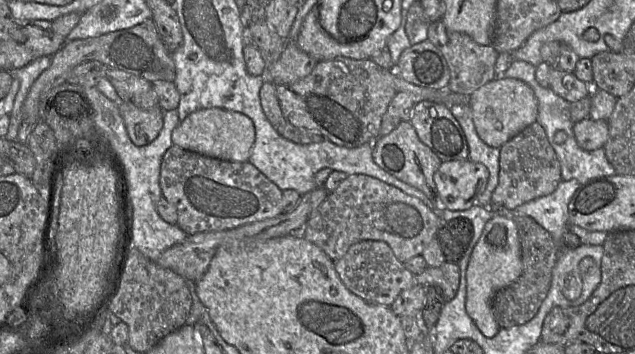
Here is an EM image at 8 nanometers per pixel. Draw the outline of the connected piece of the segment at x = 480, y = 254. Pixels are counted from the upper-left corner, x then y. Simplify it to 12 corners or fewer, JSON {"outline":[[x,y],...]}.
{"outline":[[494,215],[467,266],[465,309],[496,336],[493,296],[522,273],[518,229]]}

